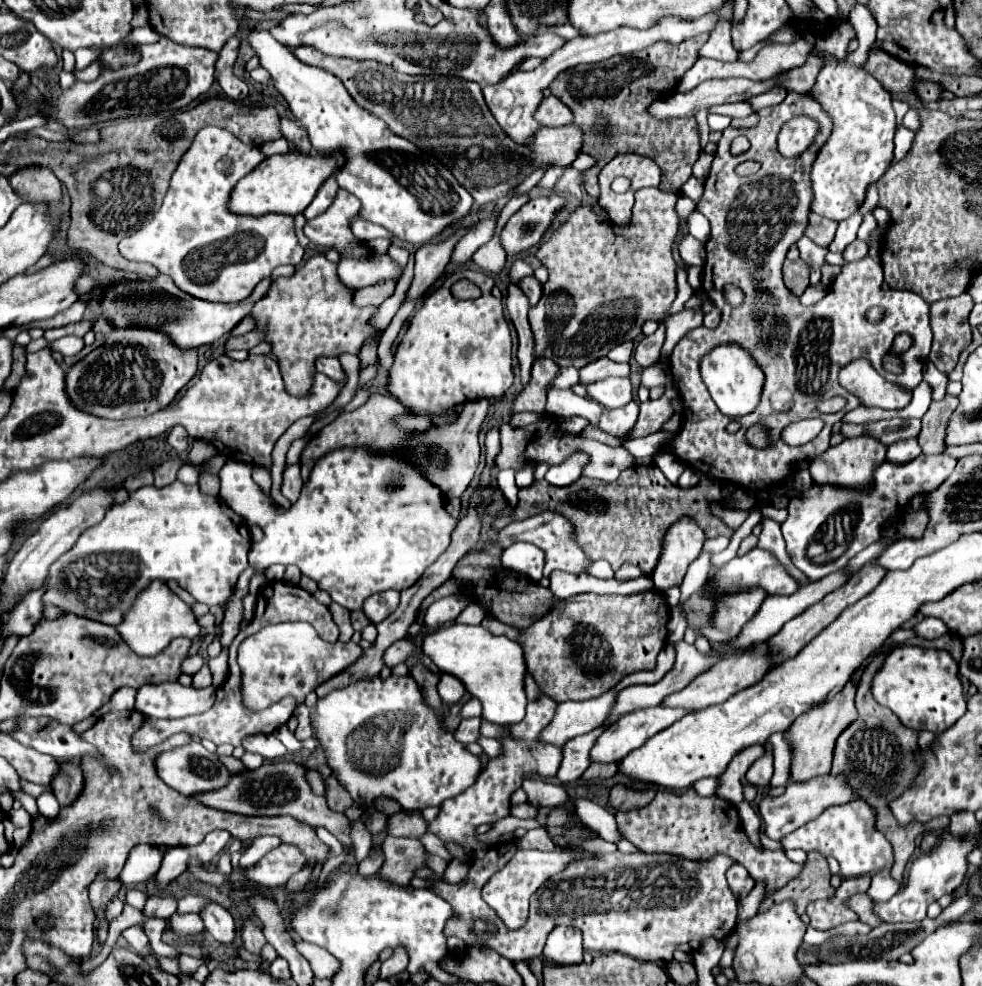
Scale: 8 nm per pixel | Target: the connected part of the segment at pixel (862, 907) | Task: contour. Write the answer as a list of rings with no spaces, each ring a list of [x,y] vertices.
[[[866,893],[857,894],[849,899],[849,907],[857,911],[857,915],[861,917],[861,921],[868,924],[871,928],[875,928],[882,924],[882,920],[873,913],[873,903]]]

